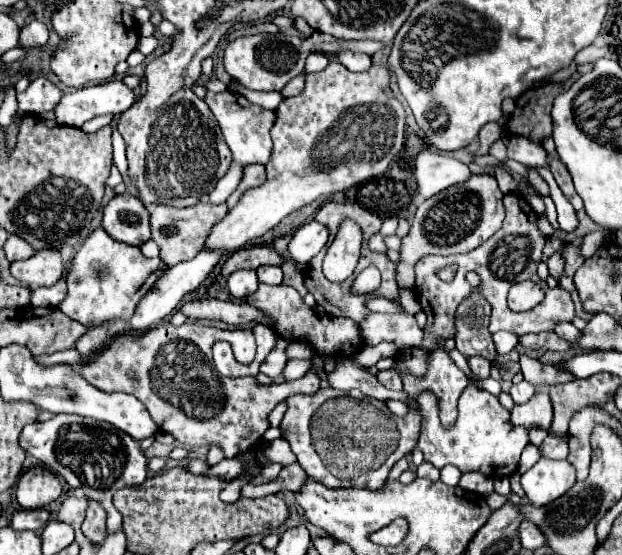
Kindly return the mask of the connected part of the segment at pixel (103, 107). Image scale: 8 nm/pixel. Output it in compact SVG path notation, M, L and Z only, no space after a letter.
M110 80L98 86L86 86L64 94L64 98L54 108L54 113L59 125L80 128L94 116L122 114L134 102L134 92L122 80Z

